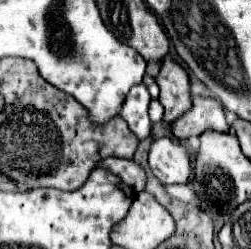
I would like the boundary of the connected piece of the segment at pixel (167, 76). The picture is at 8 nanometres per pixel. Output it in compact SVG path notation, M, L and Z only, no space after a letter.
M170 56L162 60L160 72L154 78L160 86L160 104L164 106L164 122L172 124L182 112L190 108L190 82L186 70L174 62Z

